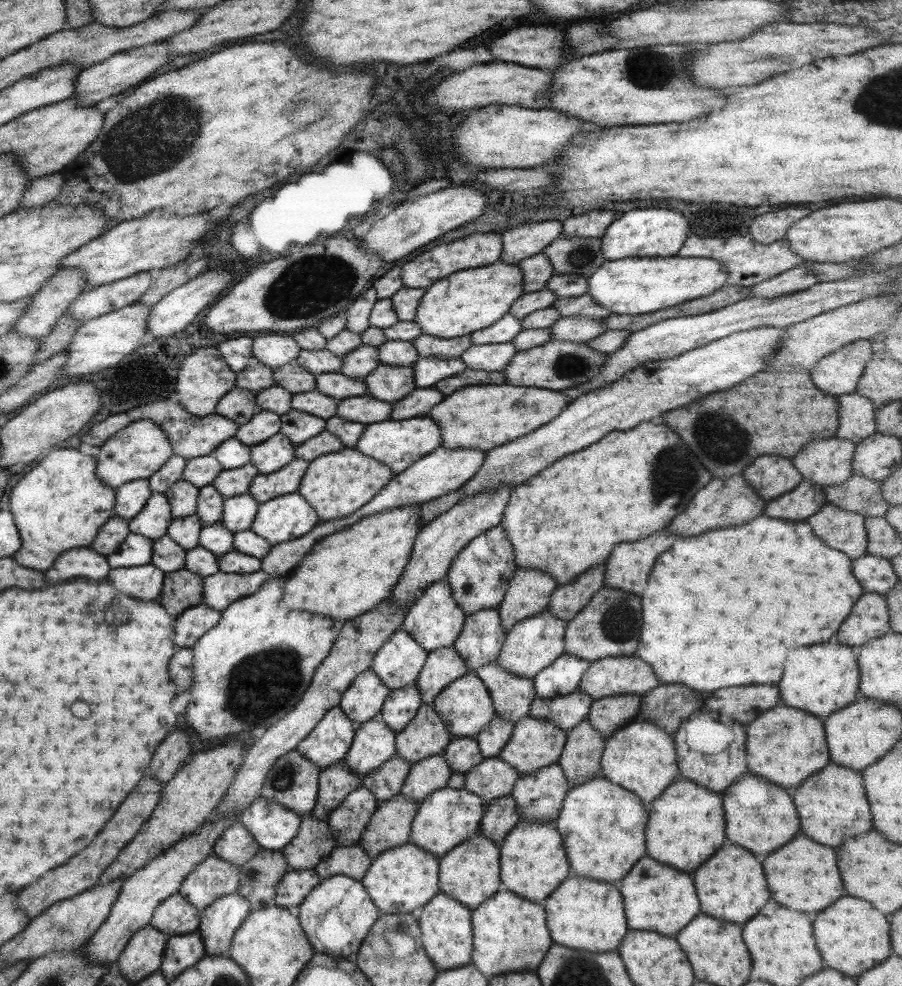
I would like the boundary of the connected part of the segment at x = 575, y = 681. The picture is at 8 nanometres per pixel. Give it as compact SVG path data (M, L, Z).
M564 652L531 679L535 696L550 699L574 692L587 668L587 661Z

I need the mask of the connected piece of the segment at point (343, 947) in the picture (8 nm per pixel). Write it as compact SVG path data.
M335 875L320 879L319 884L307 893L299 905L298 921L305 937L315 953L322 947L322 954L335 958L349 958L356 954L371 925L380 915L379 909L369 899L361 881L351 877Z

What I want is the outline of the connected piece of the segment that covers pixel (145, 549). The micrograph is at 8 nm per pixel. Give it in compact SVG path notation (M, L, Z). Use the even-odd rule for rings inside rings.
M130 532L118 549L106 556L110 569L132 568L150 563L153 542L145 536Z

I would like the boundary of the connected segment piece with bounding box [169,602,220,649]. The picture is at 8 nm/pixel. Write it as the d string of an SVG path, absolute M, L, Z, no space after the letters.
M201 602L184 610L175 619L176 625L173 625L169 638L177 648L190 648L200 636L203 636L204 632L217 625L220 613L206 607Z

